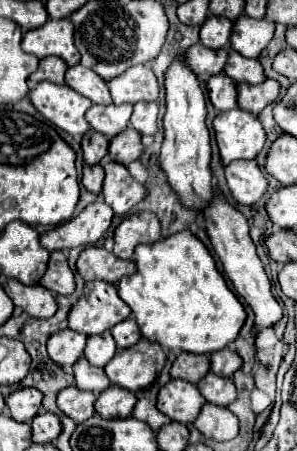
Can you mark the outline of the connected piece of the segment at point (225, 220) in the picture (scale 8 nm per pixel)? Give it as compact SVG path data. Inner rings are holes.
M215 191L215 201L211 201L211 209L207 209L207 213L201 213L205 219L205 231L211 239L211 245L217 253L217 257L221 259L227 277L231 279L235 291L251 305L251 309L255 311L255 333L265 327L265 325L273 325L281 319L281 305L277 303L277 299L271 295L271 281L265 275L263 263L257 257L255 245L249 237L249 225L247 219L241 211L233 209L225 195L221 191Z

